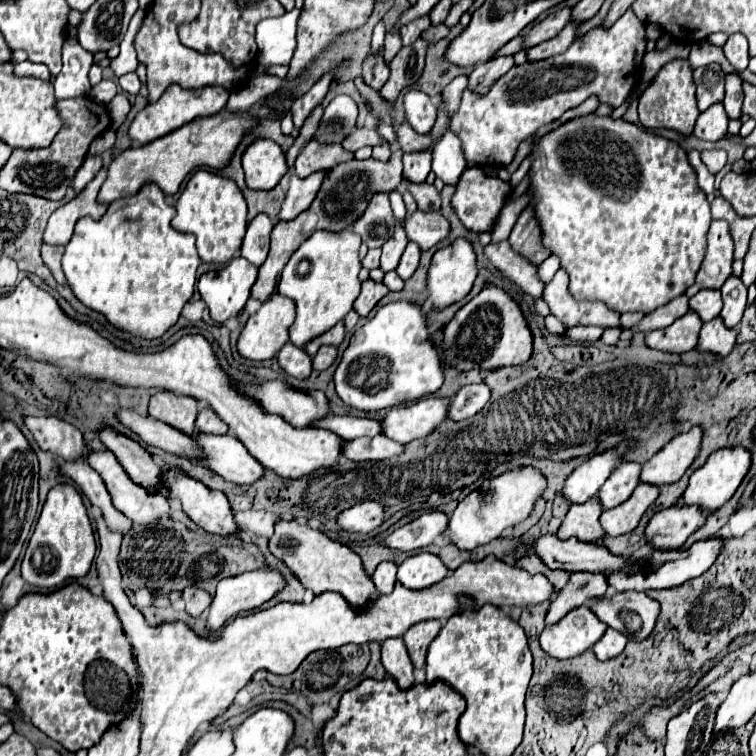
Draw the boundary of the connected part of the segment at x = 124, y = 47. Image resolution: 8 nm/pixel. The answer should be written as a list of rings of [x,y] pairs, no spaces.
[[[138,9],[132,17],[128,29],[125,33],[124,41],[120,43],[120,55],[116,59],[112,59],[112,71],[120,77],[126,73],[134,73],[138,69],[138,61],[136,61],[136,51],[132,47],[132,39],[136,29],[140,27],[140,17],[144,17],[144,11]]]

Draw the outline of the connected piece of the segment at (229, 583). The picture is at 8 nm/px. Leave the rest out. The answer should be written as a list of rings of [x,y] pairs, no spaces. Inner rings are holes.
[[[264,567],[264,569],[256,569],[256,571],[240,573],[240,575],[236,575],[236,577],[222,579],[222,581],[218,583],[218,591],[216,591],[214,601],[212,601],[212,605],[210,605],[208,627],[210,627],[212,631],[220,629],[228,619],[236,617],[238,613],[248,611],[248,609],[256,609],[256,607],[264,605],[264,603],[270,601],[276,593],[280,593],[284,587],[286,587],[286,581],[284,581],[282,573],[276,571],[276,569],[270,569],[270,567]]]

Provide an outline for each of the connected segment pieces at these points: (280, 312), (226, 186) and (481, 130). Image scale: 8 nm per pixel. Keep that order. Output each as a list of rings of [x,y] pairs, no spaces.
[[[272,295],[248,317],[236,343],[238,353],[250,361],[274,359],[288,343],[288,327],[292,325],[294,315],[292,299]]]
[[[204,169],[194,173],[188,181],[186,189],[176,201],[176,217],[172,219],[172,227],[176,231],[196,235],[198,255],[210,265],[226,265],[230,259],[234,259],[242,245],[246,223],[246,203],[236,183]]]
[[[628,9],[608,31],[594,27],[582,39],[574,41],[568,51],[554,55],[552,59],[512,67],[490,87],[488,95],[476,95],[466,89],[460,109],[452,119],[452,129],[462,141],[466,161],[482,167],[498,163],[510,165],[518,145],[526,137],[592,95],[612,109],[620,107],[638,83],[632,77],[646,53],[646,41],[646,23]]]

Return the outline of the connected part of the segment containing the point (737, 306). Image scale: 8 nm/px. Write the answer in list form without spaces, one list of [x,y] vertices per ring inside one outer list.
[[[732,275],[726,279],[726,283],[720,291],[722,291],[722,299],[724,299],[724,309],[722,309],[720,317],[728,329],[734,329],[740,323],[744,307],[746,307],[746,287],[744,287],[744,283],[740,283],[738,277]]]

